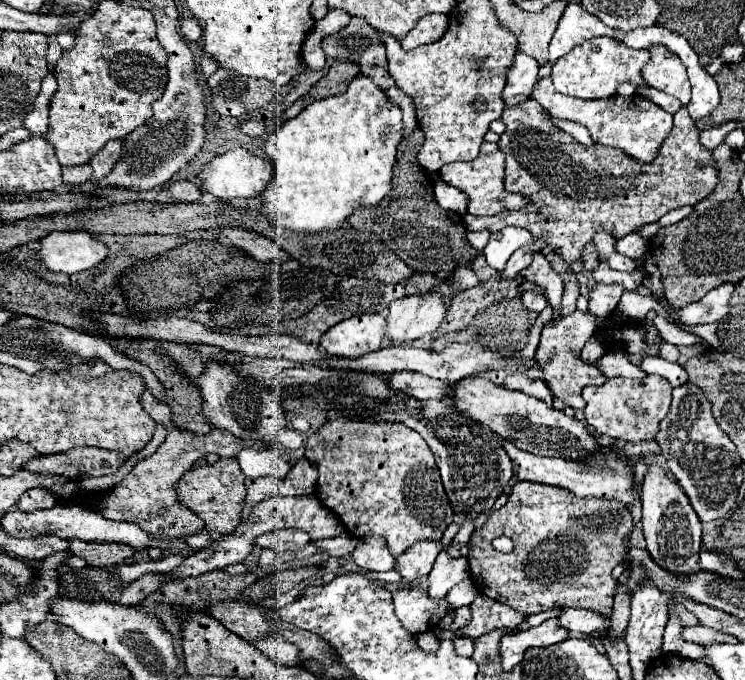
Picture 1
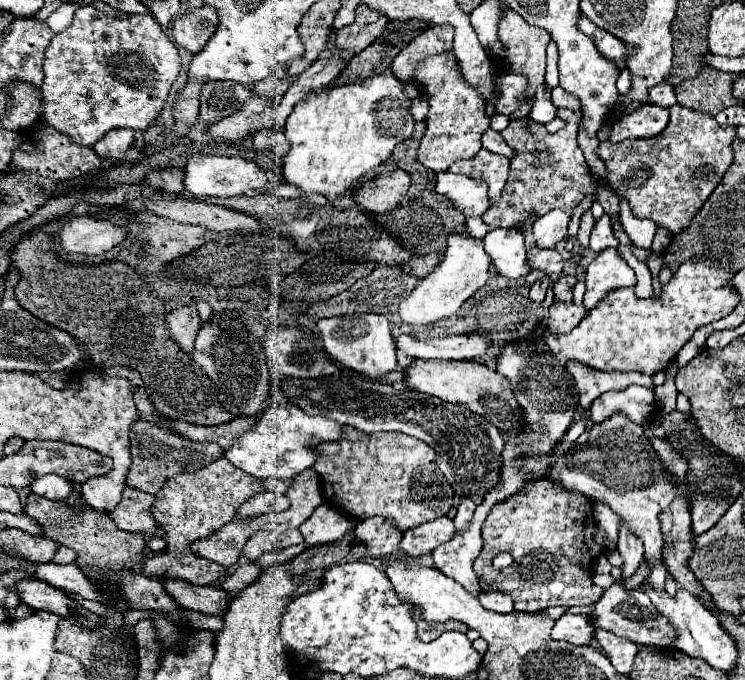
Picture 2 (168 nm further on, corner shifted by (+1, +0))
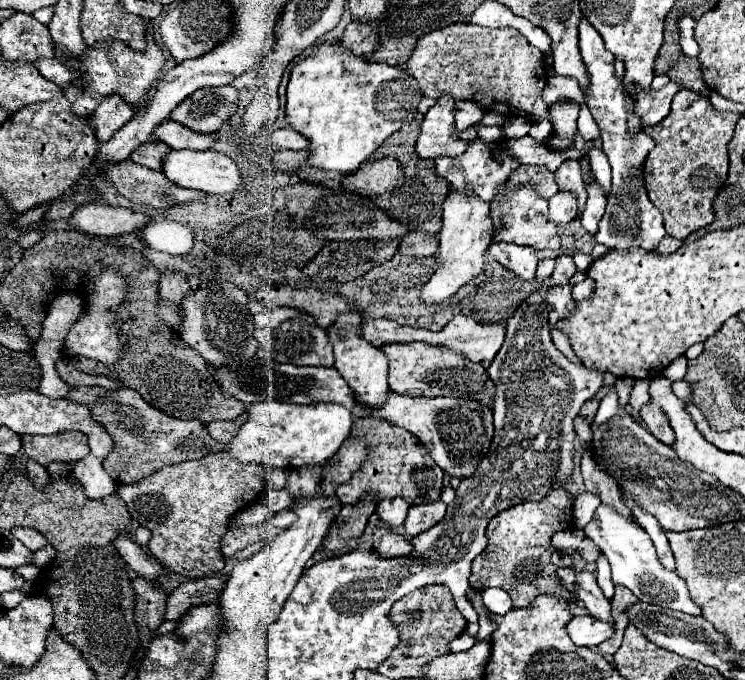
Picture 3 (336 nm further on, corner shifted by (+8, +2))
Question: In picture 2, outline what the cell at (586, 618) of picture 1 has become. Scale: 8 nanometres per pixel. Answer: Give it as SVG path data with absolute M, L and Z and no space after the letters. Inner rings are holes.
M615 582L605 590L595 610L591 612L591 622L595 624L595 628L605 628L617 636L625 636L639 646L659 646L659 648L675 646L675 626L671 626L667 616L655 610L655 606L651 604L649 596L643 590L629 592L619 582Z

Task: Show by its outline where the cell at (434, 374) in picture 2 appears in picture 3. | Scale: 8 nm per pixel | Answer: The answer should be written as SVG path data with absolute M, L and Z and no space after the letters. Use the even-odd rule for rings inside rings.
M386 344L382 346L384 354L390 360L390 390L406 396L450 396L450 398L468 398L484 406L494 402L494 382L488 378L482 364L474 364L468 358L448 352L444 348L432 348L428 344Z

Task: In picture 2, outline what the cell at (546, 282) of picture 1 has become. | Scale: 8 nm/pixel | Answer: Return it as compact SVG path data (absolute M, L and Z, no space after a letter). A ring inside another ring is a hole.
M531 216L527 222L523 222L519 227L524 234L525 246L527 246L527 252L529 252L529 266L537 268L537 270L543 270L547 276L551 276L555 280L557 276L561 276L563 258L555 248L539 248L539 246L535 246L535 238L533 238L532 234L535 218L537 216Z

